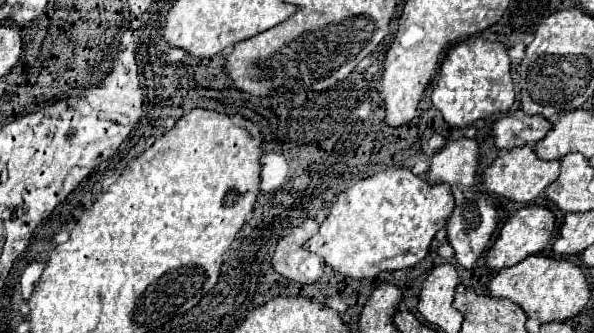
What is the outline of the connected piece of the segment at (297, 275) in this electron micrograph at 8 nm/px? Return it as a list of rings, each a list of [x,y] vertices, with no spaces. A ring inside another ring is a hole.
[[[280,243],[274,253],[274,269],[298,283],[314,283],[324,275],[324,259],[312,255],[304,245],[298,243]]]

